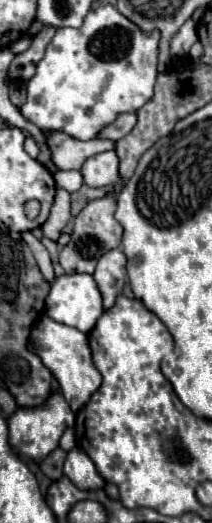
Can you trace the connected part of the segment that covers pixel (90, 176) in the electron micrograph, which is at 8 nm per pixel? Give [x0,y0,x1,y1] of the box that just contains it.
[81,151,119,187]

